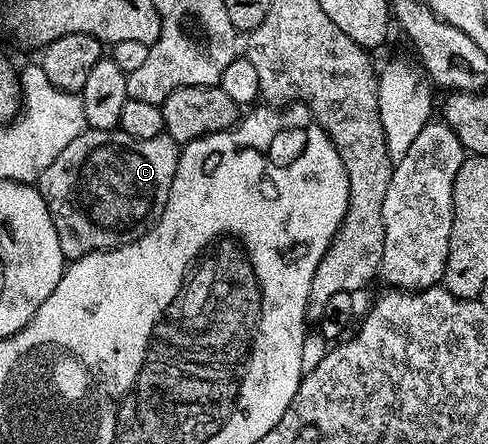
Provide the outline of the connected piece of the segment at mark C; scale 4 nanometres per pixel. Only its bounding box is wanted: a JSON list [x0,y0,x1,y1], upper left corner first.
[38,128,181,260]

